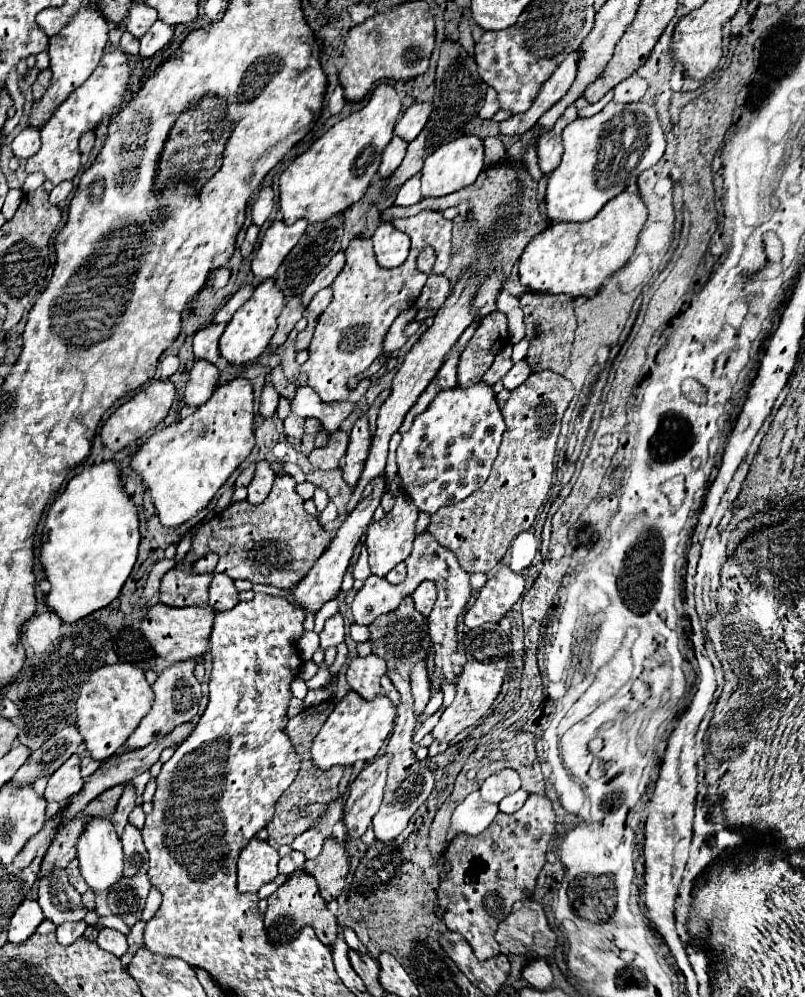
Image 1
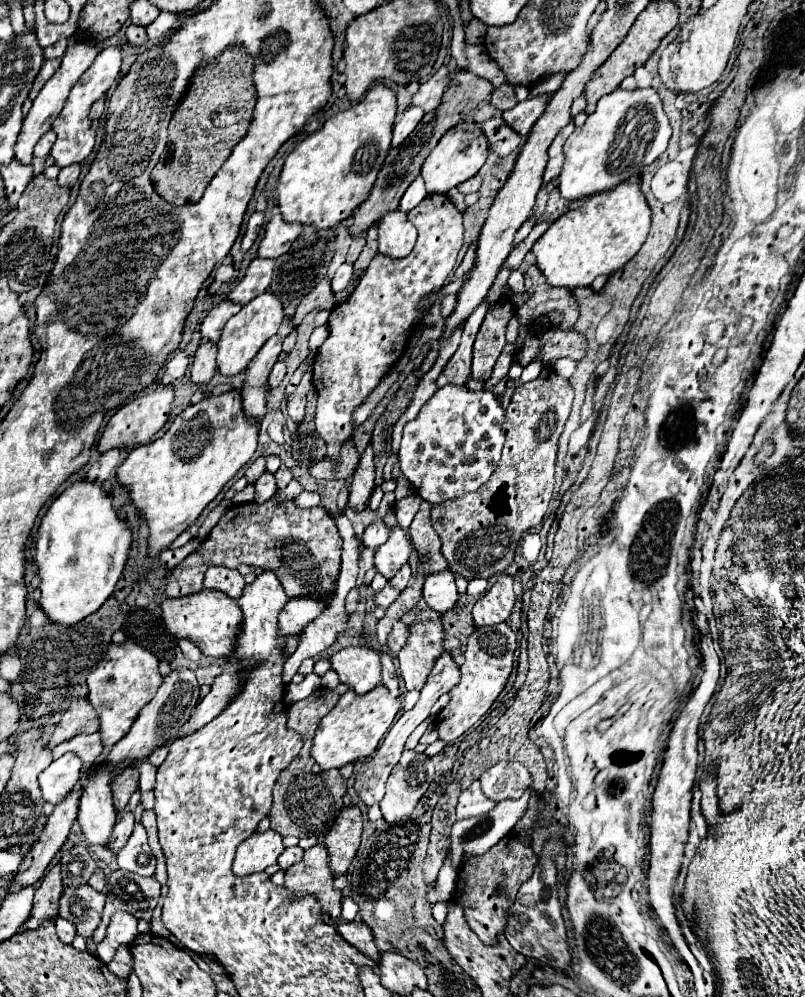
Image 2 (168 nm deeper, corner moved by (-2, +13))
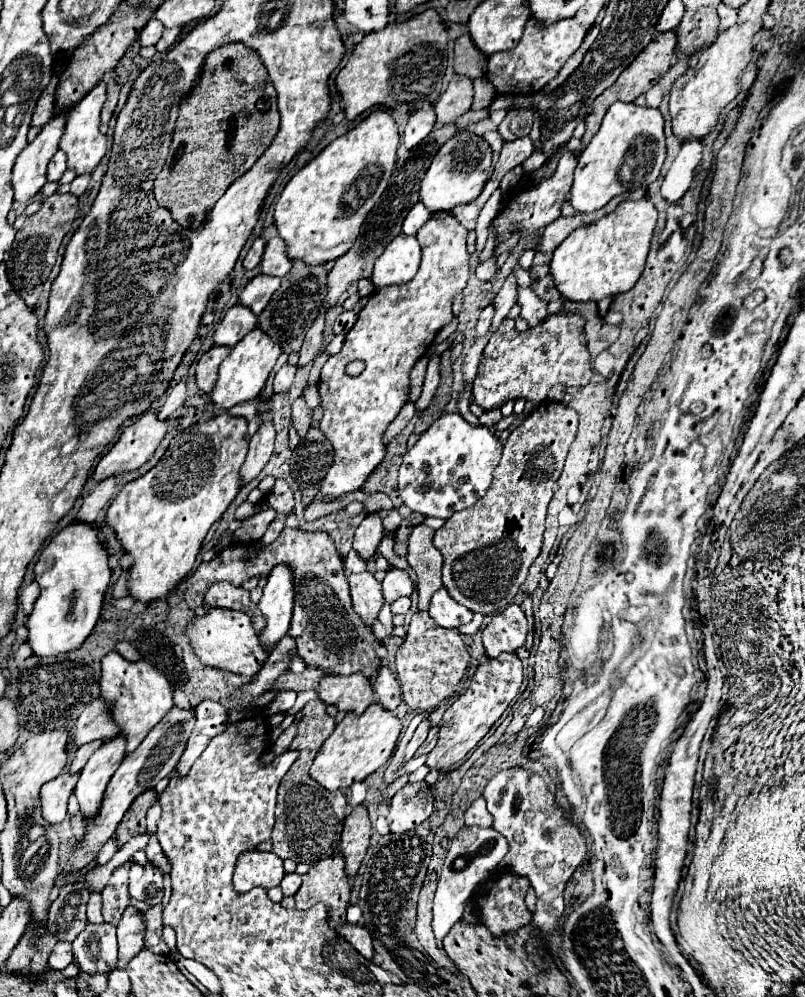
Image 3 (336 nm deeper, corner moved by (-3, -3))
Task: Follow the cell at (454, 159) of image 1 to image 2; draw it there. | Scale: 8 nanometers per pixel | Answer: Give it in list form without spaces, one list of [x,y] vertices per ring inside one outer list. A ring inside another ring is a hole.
[[[462,122],[454,126],[440,138],[436,148],[428,154],[428,158],[422,164],[422,178],[426,182],[428,194],[446,194],[450,188],[472,178],[484,166],[486,156],[488,156],[488,140],[476,124]]]

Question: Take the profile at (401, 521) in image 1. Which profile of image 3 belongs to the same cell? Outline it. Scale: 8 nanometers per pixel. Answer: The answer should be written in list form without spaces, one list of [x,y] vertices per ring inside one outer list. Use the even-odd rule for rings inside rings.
[[[393,568],[387,572],[383,580],[383,598],[387,604],[395,602],[401,596],[411,596],[411,592],[413,592],[413,582],[405,570]]]

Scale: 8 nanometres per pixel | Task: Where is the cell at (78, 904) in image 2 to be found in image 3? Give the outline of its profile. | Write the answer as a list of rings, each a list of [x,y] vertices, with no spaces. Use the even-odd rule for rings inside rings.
[[[87,924],[73,942],[73,954],[85,974],[105,974],[117,966],[117,938],[111,924]]]

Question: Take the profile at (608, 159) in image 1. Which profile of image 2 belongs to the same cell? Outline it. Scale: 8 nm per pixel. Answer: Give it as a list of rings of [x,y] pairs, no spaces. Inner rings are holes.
[[[654,88],[614,90],[602,96],[596,110],[578,126],[564,144],[564,166],[558,176],[558,190],[566,200],[580,200],[612,190],[628,178],[640,174],[642,166],[654,162],[670,142],[670,122],[662,110],[662,100]]]

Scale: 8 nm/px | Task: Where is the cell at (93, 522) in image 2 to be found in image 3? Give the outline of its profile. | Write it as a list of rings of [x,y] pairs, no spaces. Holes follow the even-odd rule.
[[[73,522],[67,528],[63,528],[53,540],[51,544],[47,544],[47,548],[41,552],[37,564],[35,564],[35,580],[39,584],[39,598],[33,606],[33,612],[27,618],[27,642],[31,644],[31,650],[35,656],[59,656],[71,650],[77,650],[87,636],[91,634],[93,626],[99,620],[101,614],[101,604],[103,604],[103,596],[105,590],[111,582],[111,570],[107,566],[109,556],[105,554],[105,546],[99,542],[97,536],[97,528],[89,526],[89,524],[79,524]]]

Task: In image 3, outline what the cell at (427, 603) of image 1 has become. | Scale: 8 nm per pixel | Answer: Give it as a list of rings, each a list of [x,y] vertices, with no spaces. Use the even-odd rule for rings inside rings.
[[[441,588],[429,604],[429,614],[431,618],[443,626],[443,628],[459,628],[463,624],[469,624],[473,614],[467,608],[461,608],[461,604],[457,604],[445,588]]]

